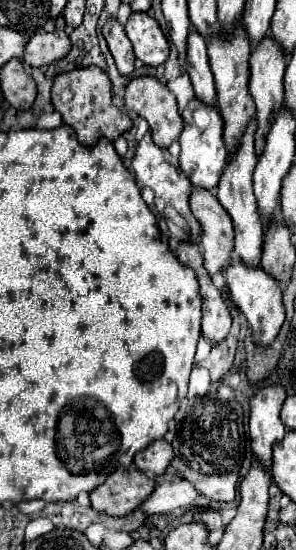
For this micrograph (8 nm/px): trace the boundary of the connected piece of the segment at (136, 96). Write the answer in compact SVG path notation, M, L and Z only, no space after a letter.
M141 76L129 82L125 90L125 108L147 120L151 138L161 148L167 148L183 130L175 96L153 76Z

